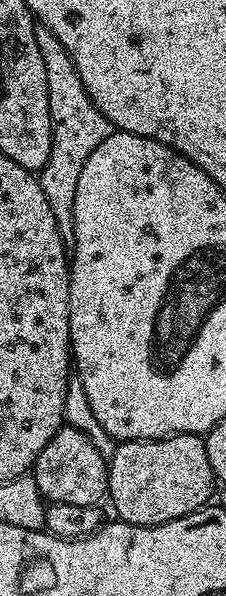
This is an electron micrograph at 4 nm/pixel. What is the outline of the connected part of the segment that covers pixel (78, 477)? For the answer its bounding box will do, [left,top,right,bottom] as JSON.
[32,426,108,506]

